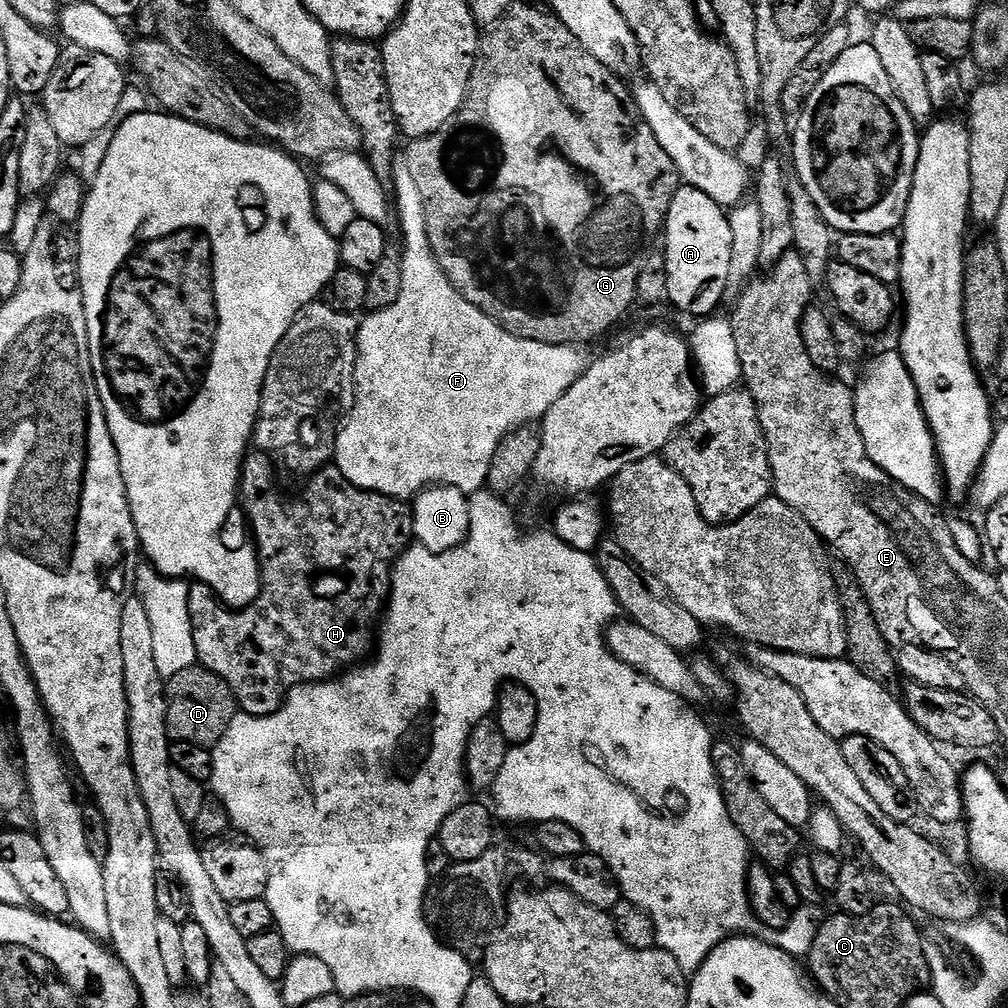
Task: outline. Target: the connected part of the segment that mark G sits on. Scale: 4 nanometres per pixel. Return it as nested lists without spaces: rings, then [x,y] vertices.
[[[513,3],[509,12],[502,19],[497,20],[481,35],[480,51],[476,58],[476,64],[472,68],[472,76],[468,79],[468,93],[464,95],[464,105],[456,112],[450,126],[445,126],[439,132],[430,134],[429,136],[421,136],[419,140],[411,141],[406,148],[406,155],[410,166],[410,175],[414,178],[414,183],[418,186],[419,193],[422,194],[422,206],[426,212],[426,222],[424,229],[430,240],[430,246],[434,258],[440,264],[440,268],[446,274],[446,278],[453,286],[458,289],[462,295],[468,299],[474,306],[478,306],[478,310],[482,310],[496,324],[500,324],[510,334],[521,336],[523,340],[533,340],[534,342],[546,342],[547,344],[575,344],[577,346],[585,346],[591,340],[596,340],[599,336],[604,336],[624,315],[628,312],[628,307],[632,303],[637,303],[637,284],[641,272],[639,263],[632,264],[640,256],[640,251],[651,242],[652,239],[661,235],[664,227],[664,221],[668,219],[668,207],[674,198],[677,188],[681,187],[682,181],[679,173],[676,172],[674,162],[670,158],[670,154],[666,154],[666,150],[662,150],[662,146],[658,146],[658,138],[654,138],[654,134],[650,130],[650,126],[634,111],[633,105],[624,101],[624,88],[620,85],[619,75],[613,74],[609,69],[605,68],[602,62],[598,62],[598,58],[591,56],[589,52],[582,46],[582,42],[578,42],[578,38],[574,38],[574,34],[570,34],[570,30],[558,19],[551,11],[545,10],[543,7],[531,8],[528,4]]]

